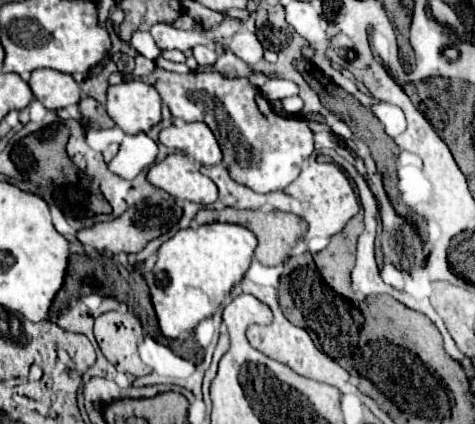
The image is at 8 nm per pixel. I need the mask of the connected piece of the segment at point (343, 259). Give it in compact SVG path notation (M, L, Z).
M359 211L359 215L355 215L351 223L347 223L347 227L339 235L335 235L323 251L313 255L315 265L321 277L327 281L327 285L347 299L353 299L351 269L355 265L355 247L361 233L363 233L363 211Z

